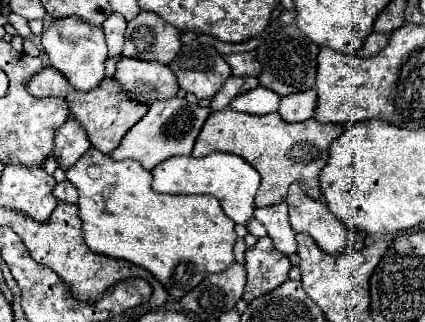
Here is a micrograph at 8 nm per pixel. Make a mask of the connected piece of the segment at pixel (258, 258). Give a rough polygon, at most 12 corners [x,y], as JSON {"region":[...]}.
{"region":[[269,237],[245,253],[245,301],[279,287],[291,269]]}

